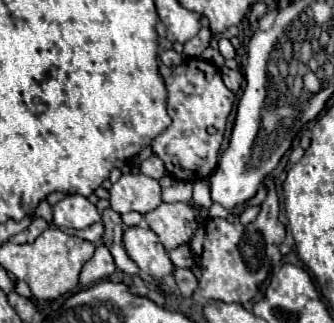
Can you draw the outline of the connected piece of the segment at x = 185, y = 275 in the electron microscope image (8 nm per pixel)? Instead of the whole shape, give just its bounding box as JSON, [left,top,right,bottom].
[173,268,199,298]

